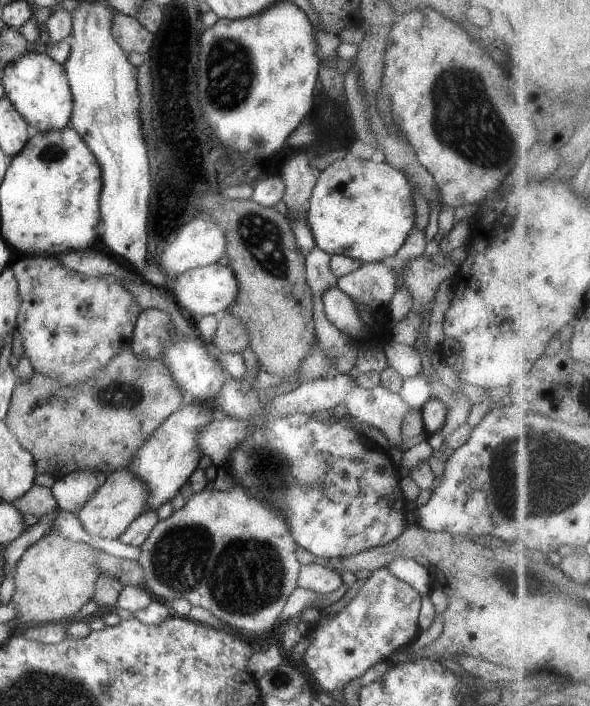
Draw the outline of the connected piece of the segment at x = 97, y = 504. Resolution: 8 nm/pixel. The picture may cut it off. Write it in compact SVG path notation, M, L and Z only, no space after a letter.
M126 468L107 475L104 484L76 514L93 538L101 536L116 540L145 511L148 499L149 490L146 484L134 471Z

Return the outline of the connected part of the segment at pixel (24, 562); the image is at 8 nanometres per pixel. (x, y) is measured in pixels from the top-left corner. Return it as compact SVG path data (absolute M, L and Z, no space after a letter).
M48 532L29 546L20 557L13 574L16 588L12 601L17 605L17 618L24 624L38 625L74 620L76 612L93 598L101 575L92 562L94 558L93 544L71 541L58 535L58 532Z

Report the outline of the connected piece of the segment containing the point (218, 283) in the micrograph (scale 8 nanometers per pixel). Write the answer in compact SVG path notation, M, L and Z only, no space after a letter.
M219 263L187 270L179 274L174 280L170 280L166 286L168 286L170 296L176 300L178 306L192 318L196 315L222 316L232 306L239 293L238 281L234 271L230 266Z

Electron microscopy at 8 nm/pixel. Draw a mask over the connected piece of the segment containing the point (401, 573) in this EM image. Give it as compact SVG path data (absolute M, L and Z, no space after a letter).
M398 557L387 564L392 574L409 584L422 597L429 597L433 591L431 586L435 576L426 567L410 557Z

